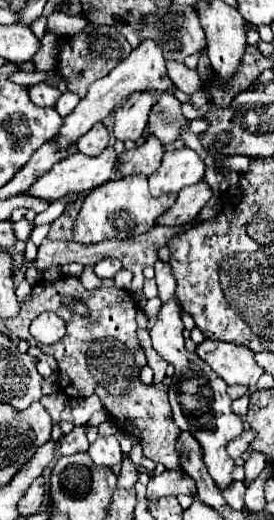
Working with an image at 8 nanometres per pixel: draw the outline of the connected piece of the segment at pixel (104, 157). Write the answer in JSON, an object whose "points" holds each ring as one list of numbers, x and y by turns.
{"points":[[110,146,108,150,104,150,100,156,86,156,82,152,76,152,64,160,60,160,50,172,46,172,44,176,40,176,28,190,26,194,30,196,36,196,36,198,42,198,46,202,54,202,54,200,60,200,64,196,70,196,70,194,82,194,82,192,88,192,96,186,102,186,104,182,108,182,112,178,112,168,114,168,114,162,116,162,116,152,114,148]]}

